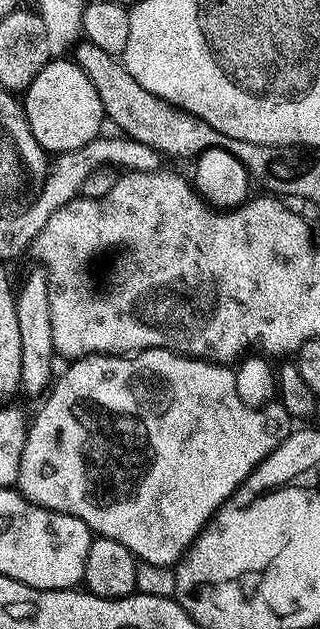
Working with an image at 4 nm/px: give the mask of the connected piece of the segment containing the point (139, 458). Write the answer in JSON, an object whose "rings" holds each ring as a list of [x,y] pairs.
{"rings":[[[157,347],[136,351],[133,355],[83,355],[81,359],[73,360],[69,366],[62,376],[57,376],[56,382],[41,400],[42,408],[32,415],[32,422],[26,428],[24,453],[20,453],[17,490],[28,501],[44,509],[80,517],[80,521],[84,521],[84,525],[88,525],[95,536],[120,541],[120,545],[131,551],[135,559],[148,565],[173,568],[179,563],[186,550],[196,541],[198,534],[224,505],[224,501],[228,501],[228,497],[236,493],[236,489],[249,477],[252,469],[256,469],[256,465],[260,465],[260,461],[264,461],[268,453],[276,450],[290,436],[292,430],[288,409],[284,409],[281,403],[271,401],[265,407],[244,405],[244,401],[240,401],[240,393],[236,393],[234,367],[225,363],[209,363],[207,359],[193,359]]]}

